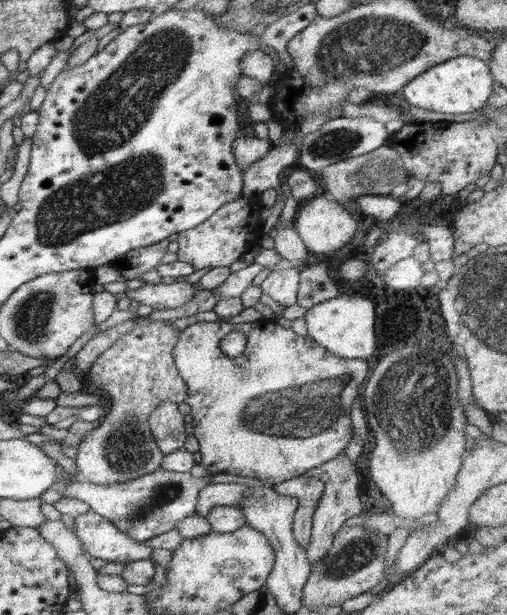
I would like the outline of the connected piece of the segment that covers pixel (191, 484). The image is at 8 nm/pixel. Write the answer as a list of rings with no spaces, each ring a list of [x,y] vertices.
[[[62,468],[57,479],[64,481],[62,495],[88,503],[94,513],[108,519],[116,528],[140,543],[145,543],[156,535],[178,527],[180,521],[192,515],[198,515],[195,511],[199,491],[214,484],[210,483],[210,480],[205,480],[205,477],[194,477],[190,472],[180,473],[162,468],[136,479],[113,483],[109,486],[85,482],[78,478],[78,475],[71,477]]]

